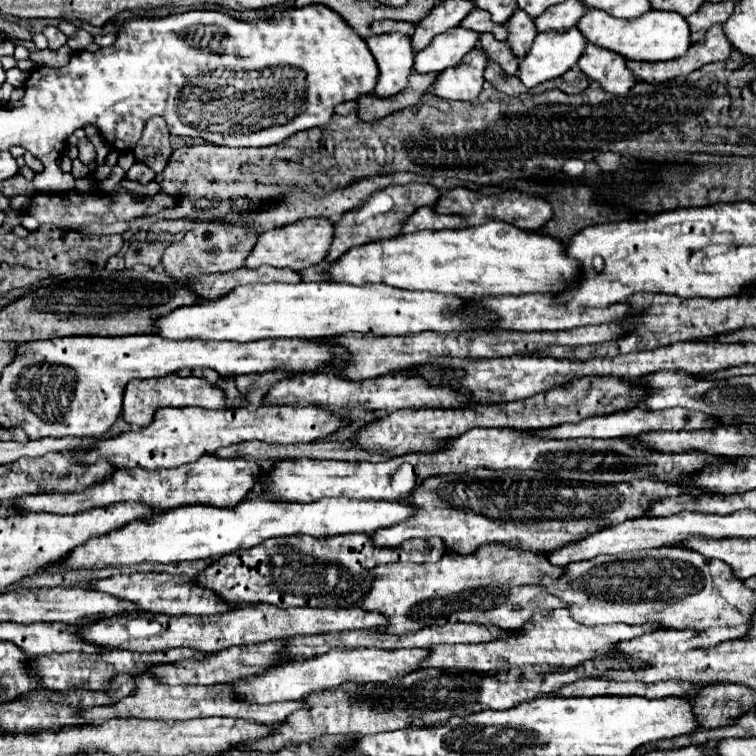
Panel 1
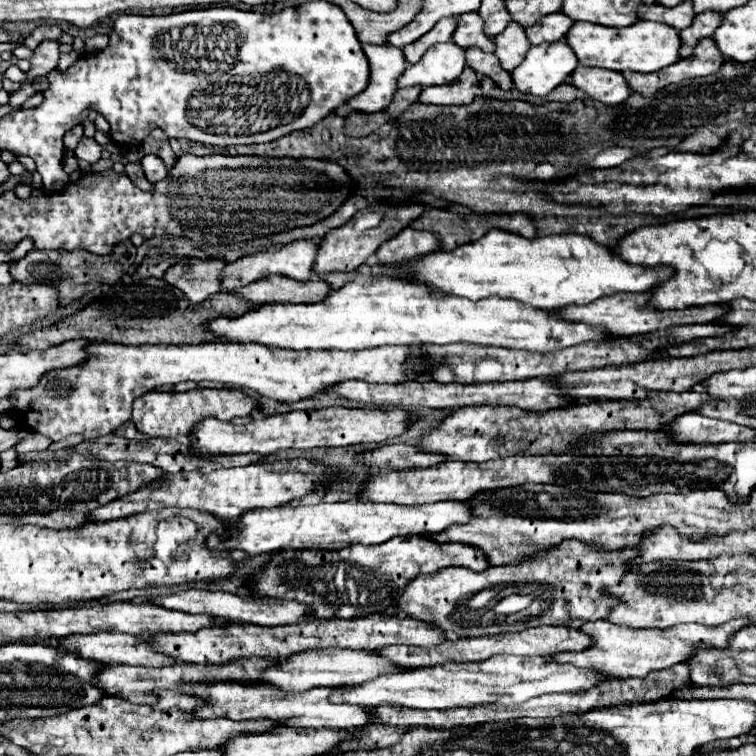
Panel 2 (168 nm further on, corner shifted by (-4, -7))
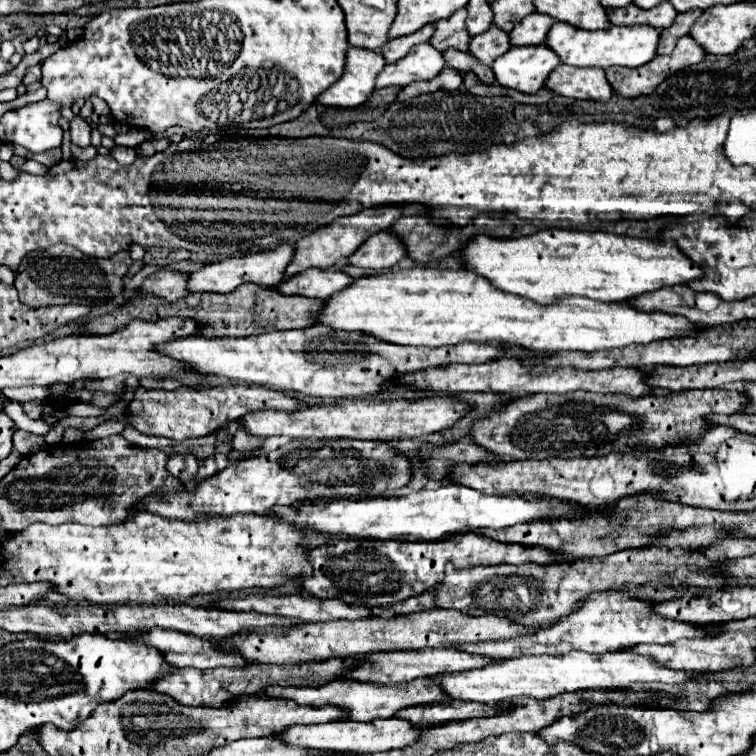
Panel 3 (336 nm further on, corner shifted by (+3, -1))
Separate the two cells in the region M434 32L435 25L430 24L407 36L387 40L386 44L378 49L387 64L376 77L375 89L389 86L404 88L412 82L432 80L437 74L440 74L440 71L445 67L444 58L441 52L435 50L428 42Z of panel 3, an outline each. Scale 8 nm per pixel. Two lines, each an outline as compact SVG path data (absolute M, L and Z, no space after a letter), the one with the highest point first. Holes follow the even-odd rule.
M426 25L407 36L399 36L399 38L387 40L386 44L383 44L378 51L382 54L382 57L387 63L394 63L401 60L401 58L404 58L413 46L428 42L434 32L435 25Z
M429 42L417 44L408 54L394 63L387 63L375 80L375 89L396 86L404 88L417 81L435 78L444 69L444 58Z

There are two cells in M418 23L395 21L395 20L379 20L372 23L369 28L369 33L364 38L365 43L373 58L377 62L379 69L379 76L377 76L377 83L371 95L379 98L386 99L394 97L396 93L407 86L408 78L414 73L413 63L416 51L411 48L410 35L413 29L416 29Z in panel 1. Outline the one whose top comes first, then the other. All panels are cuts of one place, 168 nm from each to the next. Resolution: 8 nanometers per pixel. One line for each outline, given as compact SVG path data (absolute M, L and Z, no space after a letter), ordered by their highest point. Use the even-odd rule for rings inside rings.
M379 20L372 23L369 28L370 35L383 35L386 33L404 33L410 36L413 33L413 29L416 29L418 23L395 21L395 20Z
M404 33L367 34L365 43L377 62L379 76L371 95L386 99L407 86L408 78L414 73L416 51L411 48L410 36Z

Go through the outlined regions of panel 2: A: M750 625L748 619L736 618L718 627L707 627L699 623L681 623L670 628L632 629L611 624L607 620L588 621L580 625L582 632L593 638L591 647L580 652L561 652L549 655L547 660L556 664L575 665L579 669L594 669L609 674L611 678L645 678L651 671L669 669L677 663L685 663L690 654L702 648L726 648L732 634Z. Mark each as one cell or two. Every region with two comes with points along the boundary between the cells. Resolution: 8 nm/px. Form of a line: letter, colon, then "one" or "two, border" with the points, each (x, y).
A: one

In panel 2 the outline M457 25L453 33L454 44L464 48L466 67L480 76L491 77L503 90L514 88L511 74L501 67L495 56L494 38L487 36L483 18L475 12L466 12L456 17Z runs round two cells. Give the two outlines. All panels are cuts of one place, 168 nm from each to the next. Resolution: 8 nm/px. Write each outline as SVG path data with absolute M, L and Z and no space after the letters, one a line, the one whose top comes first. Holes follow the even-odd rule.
M466 12L456 17L457 25L452 41L461 48L477 47L480 51L494 53L494 38L487 36L483 18L475 12Z
M469 47L464 49L464 59L466 59L466 67L471 68L480 76L491 77L503 90L514 88L511 74L503 70L495 53L487 53L480 51L477 47Z

